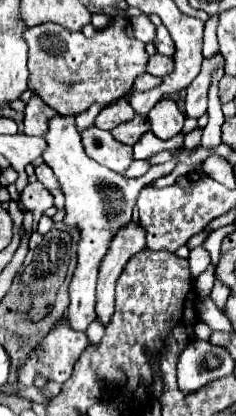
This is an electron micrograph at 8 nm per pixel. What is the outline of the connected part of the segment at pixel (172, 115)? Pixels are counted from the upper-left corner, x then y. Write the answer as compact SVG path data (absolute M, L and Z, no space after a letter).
M170 98L160 100L150 112L148 120L152 124L152 134L160 140L170 140L176 136L184 126L184 114L178 110L176 102Z

